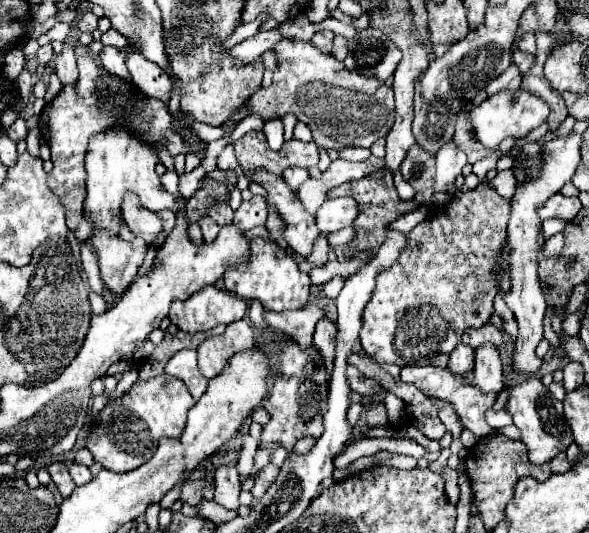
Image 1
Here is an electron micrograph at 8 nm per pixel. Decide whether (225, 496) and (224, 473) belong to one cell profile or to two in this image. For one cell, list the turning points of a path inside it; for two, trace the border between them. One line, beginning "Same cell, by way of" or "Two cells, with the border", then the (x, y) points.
Same cell, by way of (222, 484)

